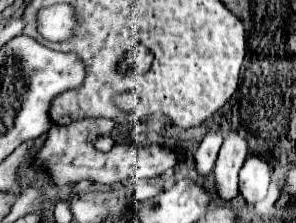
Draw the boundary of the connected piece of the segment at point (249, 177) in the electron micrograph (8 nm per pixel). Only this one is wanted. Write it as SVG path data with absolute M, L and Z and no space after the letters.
M250 155L240 169L240 193L248 205L262 201L270 185L270 165L262 155Z

